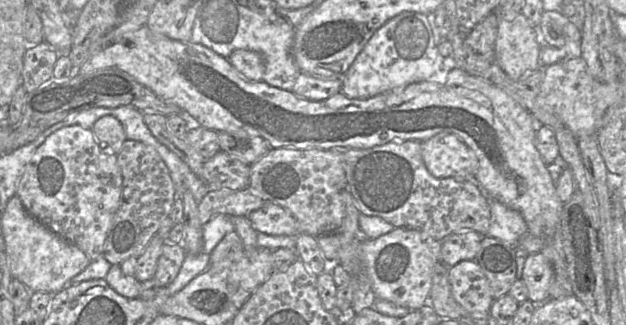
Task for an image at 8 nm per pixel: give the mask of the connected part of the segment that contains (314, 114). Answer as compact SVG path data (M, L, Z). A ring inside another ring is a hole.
M136 24L120 25L92 43L85 61L79 69L75 69L75 73L87 74L105 68L119 69L129 74L159 98L176 105L181 114L194 125L216 132L244 129L263 137L271 148L342 151L349 148L368 149L395 140L423 142L440 133L453 134L477 156L478 169L473 180L483 191L491 199L520 212L530 233L550 239L540 251L551 261L554 270L549 299L572 295L559 236L559 220L564 204L560 201L547 166L535 146L538 124L519 102L484 78L453 68L444 82L414 82L366 99L349 98L340 91L325 100L313 101L299 97L292 91L271 86L262 80L251 81L243 77L228 58L201 44L173 40L154 34L146 25Z

